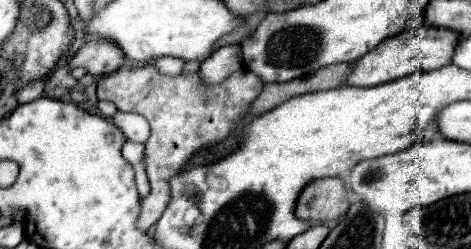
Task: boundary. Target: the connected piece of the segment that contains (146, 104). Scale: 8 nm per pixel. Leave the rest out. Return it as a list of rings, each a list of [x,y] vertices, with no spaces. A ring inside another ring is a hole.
[[[123,64],[115,72],[97,82],[97,98],[109,100],[121,112],[135,112],[151,124],[151,136],[145,142],[147,176],[151,194],[143,198],[143,212],[139,230],[151,230],[161,218],[169,202],[169,178],[199,150],[209,144],[221,142],[243,120],[249,104],[261,94],[263,82],[249,70],[233,72],[219,84],[205,84],[199,72],[167,76],[153,64]]]

